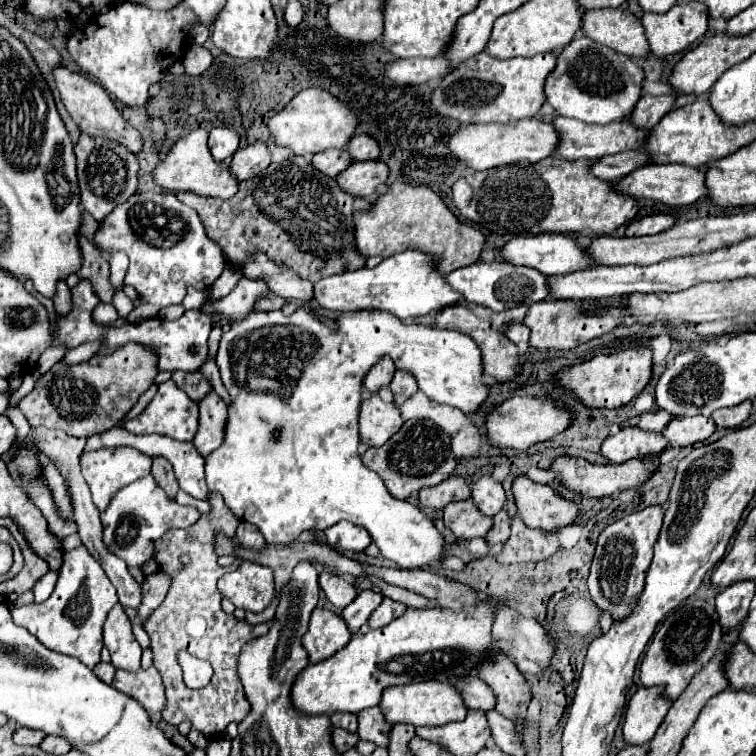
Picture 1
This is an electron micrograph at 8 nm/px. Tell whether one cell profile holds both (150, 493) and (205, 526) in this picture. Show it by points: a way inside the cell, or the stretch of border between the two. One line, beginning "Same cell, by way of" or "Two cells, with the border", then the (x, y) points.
Two cells, with the border (153, 557), (153, 542), (156, 539), (160, 539), (166, 531), (173, 528), (191, 528), (192, 525), (196, 524), (201, 514)

